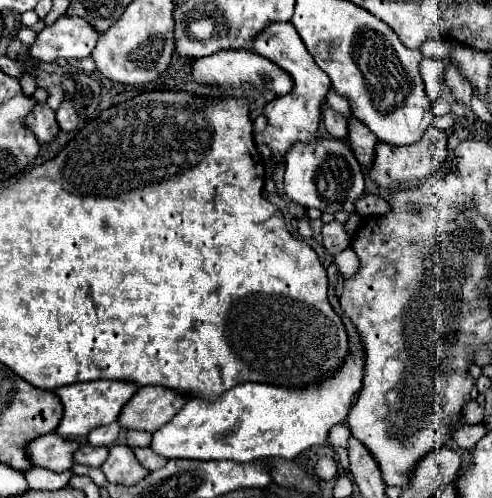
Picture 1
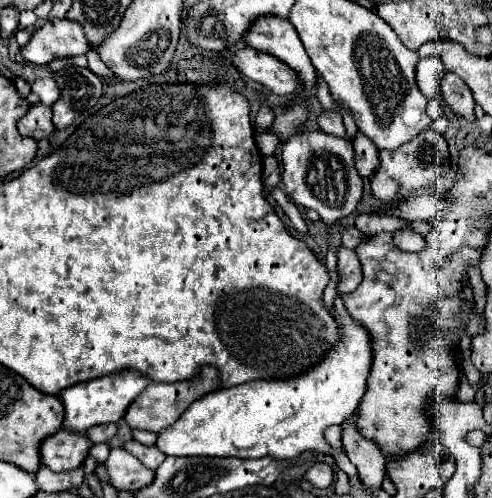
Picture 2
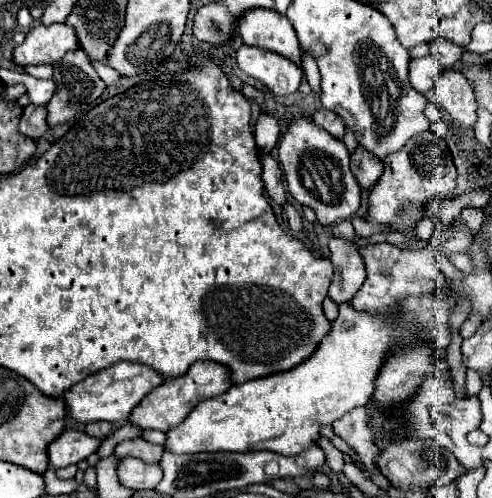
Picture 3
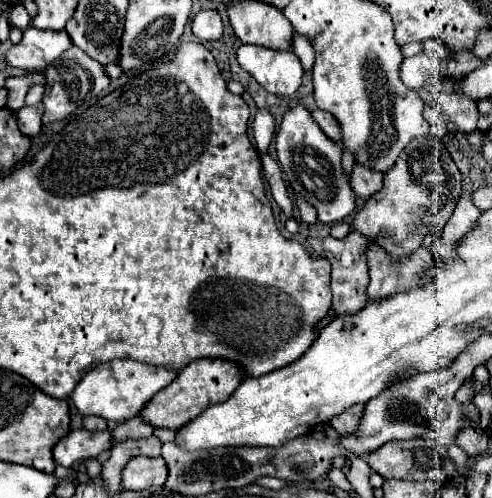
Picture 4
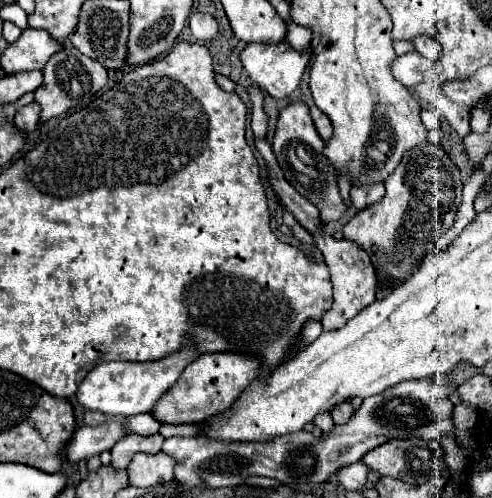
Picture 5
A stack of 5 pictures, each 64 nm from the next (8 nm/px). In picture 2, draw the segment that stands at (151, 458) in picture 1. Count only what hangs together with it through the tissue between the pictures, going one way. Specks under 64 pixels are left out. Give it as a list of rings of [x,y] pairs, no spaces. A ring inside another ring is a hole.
[[[136,440],[126,442],[126,444],[124,444],[124,450],[128,450],[130,454],[134,454],[134,456],[136,456],[144,466],[148,466],[150,470],[156,470],[156,468],[164,462],[164,458],[166,458],[158,448],[154,448],[154,446],[144,446],[144,444],[136,442]]]

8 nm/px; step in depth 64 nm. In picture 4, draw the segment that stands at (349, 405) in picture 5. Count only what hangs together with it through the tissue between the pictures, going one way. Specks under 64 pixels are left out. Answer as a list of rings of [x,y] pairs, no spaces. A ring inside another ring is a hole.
[[[362,404],[352,406],[352,408],[348,408],[344,414],[332,418],[332,420],[330,420],[330,426],[332,426],[338,434],[344,434],[344,436],[346,436],[346,434],[352,434],[352,432],[356,432],[356,424],[360,422],[362,412],[364,412],[364,406],[362,406]]]

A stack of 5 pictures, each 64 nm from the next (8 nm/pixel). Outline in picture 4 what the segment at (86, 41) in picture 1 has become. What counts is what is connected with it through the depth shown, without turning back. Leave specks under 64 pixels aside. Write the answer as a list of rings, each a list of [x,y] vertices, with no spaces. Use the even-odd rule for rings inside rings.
[[[28,26],[22,40],[8,50],[6,62],[14,68],[46,70],[48,64],[58,60],[70,46],[72,38],[68,32],[52,32]]]

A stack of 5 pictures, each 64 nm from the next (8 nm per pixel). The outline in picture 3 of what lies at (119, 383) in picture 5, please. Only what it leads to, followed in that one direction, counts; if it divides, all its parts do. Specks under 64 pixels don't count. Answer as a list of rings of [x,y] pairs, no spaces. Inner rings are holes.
[[[120,362],[112,368],[104,368],[104,372],[96,372],[96,376],[84,378],[80,384],[74,384],[64,392],[64,402],[68,404],[70,418],[78,424],[90,424],[90,422],[126,422],[132,408],[148,394],[152,388],[162,384],[164,378],[152,368],[144,364],[134,362]]]

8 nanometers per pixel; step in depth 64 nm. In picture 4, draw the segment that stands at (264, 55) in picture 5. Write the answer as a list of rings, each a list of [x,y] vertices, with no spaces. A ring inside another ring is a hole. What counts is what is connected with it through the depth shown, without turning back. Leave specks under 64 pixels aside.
[[[240,46],[238,64],[270,94],[290,96],[294,94],[304,76],[304,68],[294,52],[270,50],[264,46]]]

